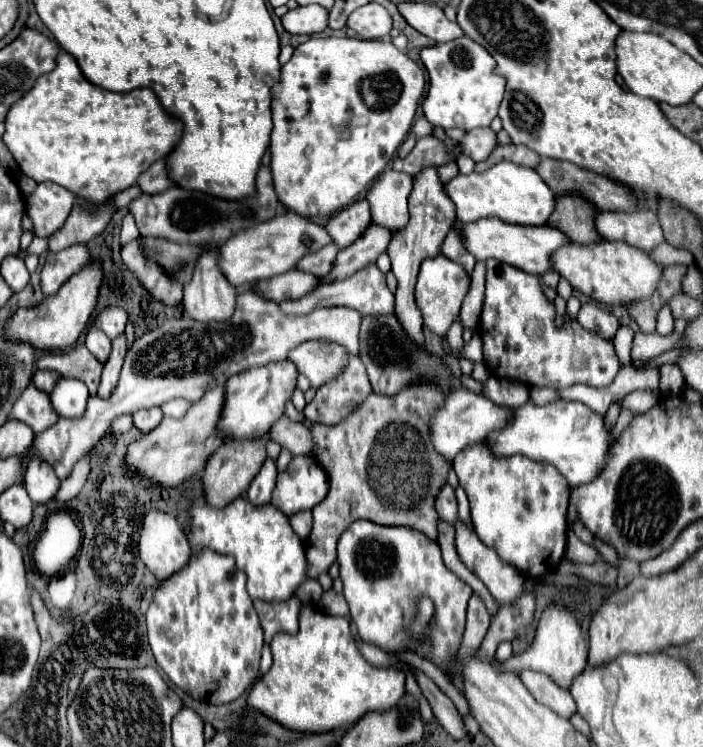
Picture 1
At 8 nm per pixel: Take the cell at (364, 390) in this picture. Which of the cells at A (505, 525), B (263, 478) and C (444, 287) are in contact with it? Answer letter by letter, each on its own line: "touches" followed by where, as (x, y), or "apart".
A: apart
B: apart
C: apart

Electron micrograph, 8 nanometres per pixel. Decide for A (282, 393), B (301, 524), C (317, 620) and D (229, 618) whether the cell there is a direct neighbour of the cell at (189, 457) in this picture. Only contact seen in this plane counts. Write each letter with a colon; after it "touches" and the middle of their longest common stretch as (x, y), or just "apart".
A: touches (221, 414)
B: apart
C: apart
D: apart

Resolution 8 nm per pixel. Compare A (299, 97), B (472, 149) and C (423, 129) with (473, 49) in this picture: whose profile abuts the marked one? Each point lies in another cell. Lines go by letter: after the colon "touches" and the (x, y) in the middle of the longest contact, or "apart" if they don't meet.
A: touches (425, 89)
B: touches (477, 127)
C: touches (427, 119)

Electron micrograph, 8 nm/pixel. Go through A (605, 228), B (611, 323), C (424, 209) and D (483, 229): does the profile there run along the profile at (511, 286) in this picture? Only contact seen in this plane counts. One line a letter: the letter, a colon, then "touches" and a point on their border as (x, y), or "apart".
A: apart
B: touches (590, 330)
C: apart
D: touches (513, 266)

